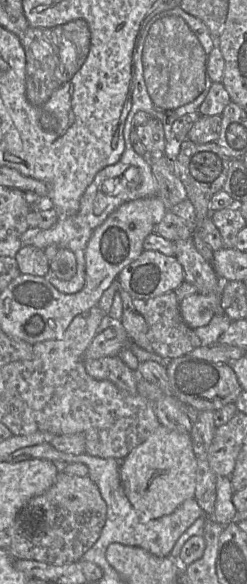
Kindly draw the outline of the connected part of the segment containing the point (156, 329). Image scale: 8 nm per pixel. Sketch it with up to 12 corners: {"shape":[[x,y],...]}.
{"shape":[[174,291],[133,299],[152,352],[167,361],[202,346]]}

